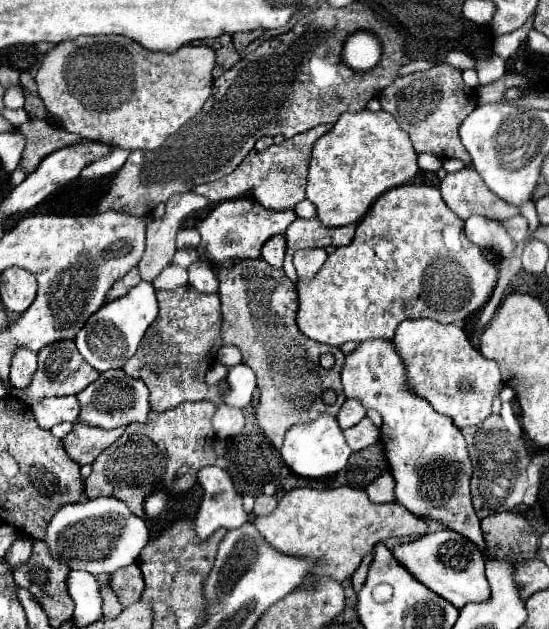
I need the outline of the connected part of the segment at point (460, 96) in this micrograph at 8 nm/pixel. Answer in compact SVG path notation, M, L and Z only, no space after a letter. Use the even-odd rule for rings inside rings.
M435 65L427 71L415 71L411 75L397 77L379 93L379 103L381 109L391 113L397 119L399 127L409 133L413 149L417 153L431 153L439 159L457 157L467 165L471 163L467 149L461 145L457 129L477 105L477 93L463 83L459 69L453 69L449 65Z

